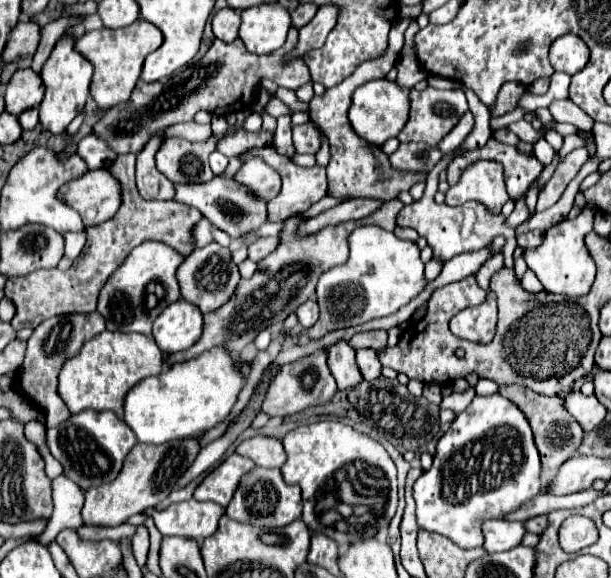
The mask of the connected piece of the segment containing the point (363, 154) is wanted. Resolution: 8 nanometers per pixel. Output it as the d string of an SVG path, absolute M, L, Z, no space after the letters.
M397 18L393 22L393 28L389 32L389 48L385 54L373 58L373 60L365 60L361 62L355 72L345 78L341 84L325 90L323 96L313 96L313 100L309 102L309 114L311 120L321 128L321 132L325 134L327 142L329 142L329 152L331 152L331 162L327 166L327 178L329 178L329 190L327 194L339 200L353 200L353 198L373 198L373 200L393 200L397 198L399 192L409 190L413 184L417 182L425 182L427 176L415 176L411 172L395 172L389 166L389 158L381 152L381 148L365 142L363 138L359 138L347 118L347 110L351 106L351 96L353 90L359 88L361 84L375 80L375 78L383 78L397 62L401 48L405 44L403 32L409 26L409 18Z

